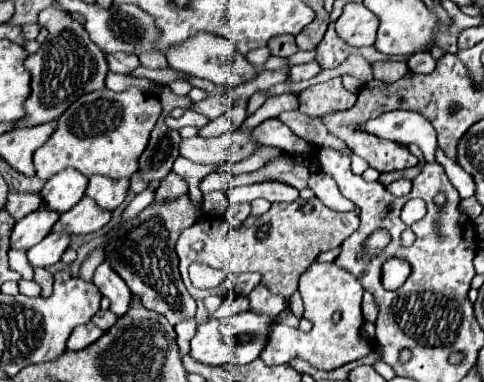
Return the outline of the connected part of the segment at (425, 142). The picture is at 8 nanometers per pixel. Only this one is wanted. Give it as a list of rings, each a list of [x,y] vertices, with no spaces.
[[[390,111],[390,113],[384,113],[384,115],[364,123],[364,129],[368,129],[368,133],[374,133],[384,139],[398,141],[398,137],[400,137],[400,141],[404,145],[416,143],[426,161],[436,161],[436,155],[434,155],[436,147],[438,147],[436,131],[418,113]]]

